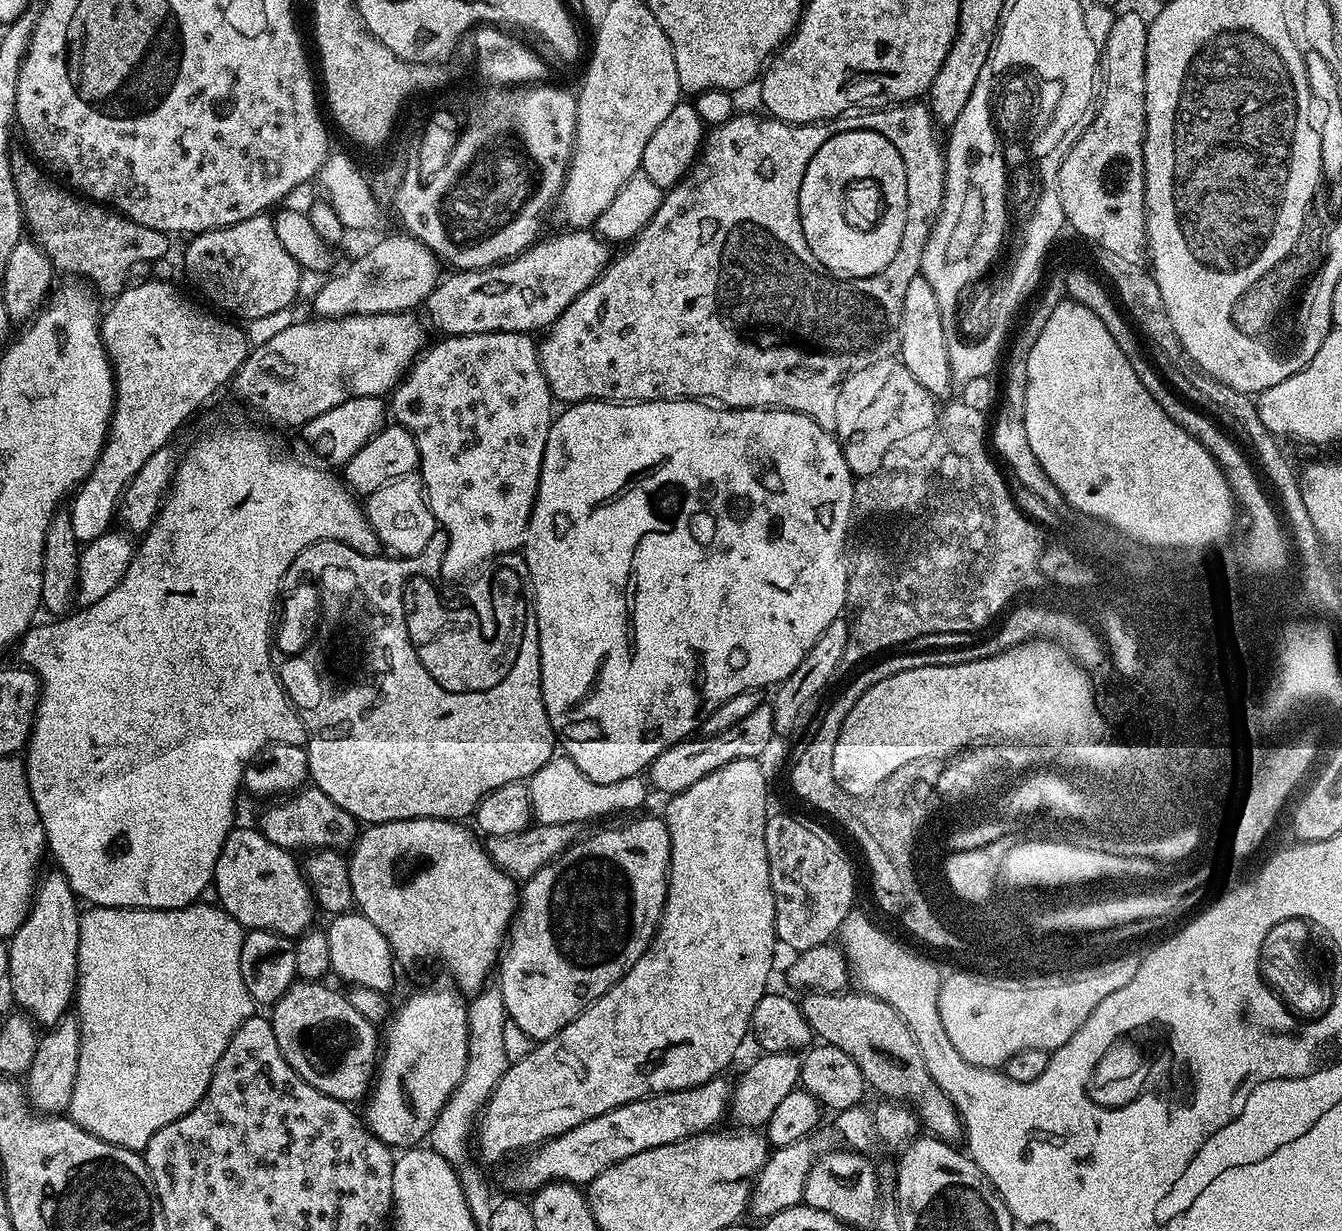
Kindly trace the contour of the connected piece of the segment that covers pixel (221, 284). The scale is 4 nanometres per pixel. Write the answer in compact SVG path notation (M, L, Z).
M261 214L234 222L234 226L198 232L189 240L184 252L185 274L210 303L221 308L221 313L237 321L264 320L290 307L300 292L301 266L278 242L271 215Z

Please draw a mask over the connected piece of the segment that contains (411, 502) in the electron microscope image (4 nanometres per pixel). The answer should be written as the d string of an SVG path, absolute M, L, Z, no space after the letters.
M416 472L391 479L378 490L369 493L364 509L369 524L379 536L381 545L387 549L389 547L394 551L391 553L402 558L416 558L416 555L427 548L435 532L438 532L436 519L424 492L424 480Z

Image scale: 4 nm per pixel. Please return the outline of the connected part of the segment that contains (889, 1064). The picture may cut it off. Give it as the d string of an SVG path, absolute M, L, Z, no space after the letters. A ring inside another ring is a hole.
M845 990L839 994L831 992L809 992L799 1001L806 1022L810 1022L813 1033L823 1043L846 1050L862 1070L867 1087L872 1088L885 1100L903 1102L916 1114L916 1119L924 1124L931 1135L955 1145L964 1134L964 1124L960 1120L954 1102L930 1078L930 1070L922 1062L922 1050L910 1034L910 1026L886 1001L879 1000L859 990Z

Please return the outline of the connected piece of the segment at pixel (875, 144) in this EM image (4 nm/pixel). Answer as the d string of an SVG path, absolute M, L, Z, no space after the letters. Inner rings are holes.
M867 128L836 134L834 137L828 138L818 148L809 165L806 166L798 200L802 232L806 237L806 244L810 247L811 253L818 258L818 262L824 264L831 271L837 269L838 274L843 276L845 274L868 274L868 272L880 273L897 254L898 246L902 242L902 234L905 233L906 207L908 205L906 166L902 160L902 154L896 144L887 140L882 134L870 131ZM856 181L877 182L882 191L884 210L879 222L870 231L858 231L848 224L846 218L844 218L844 193Z

